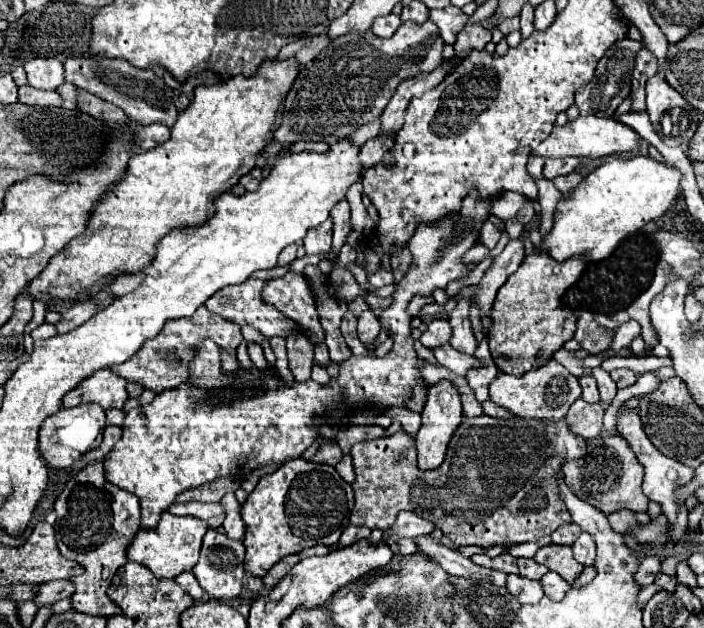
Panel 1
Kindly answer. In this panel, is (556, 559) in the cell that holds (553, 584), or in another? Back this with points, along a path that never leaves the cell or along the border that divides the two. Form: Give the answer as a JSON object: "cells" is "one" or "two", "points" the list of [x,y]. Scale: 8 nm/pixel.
{"cells":"two","points":[[549,570],[557,573],[564,581],[571,584]]}

